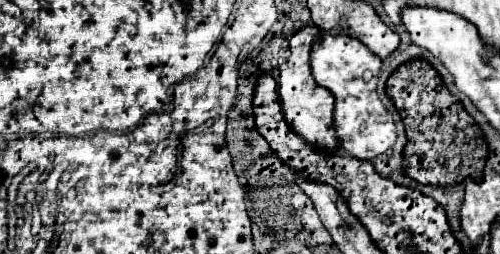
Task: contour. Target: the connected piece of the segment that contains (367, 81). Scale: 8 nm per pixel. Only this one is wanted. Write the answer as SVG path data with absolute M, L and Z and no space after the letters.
M321 30L311 48L311 70L317 84L331 90L335 96L335 130L343 152L359 160L369 160L383 154L395 144L397 130L393 118L377 96L381 58L377 58L365 44L347 34L331 34Z

